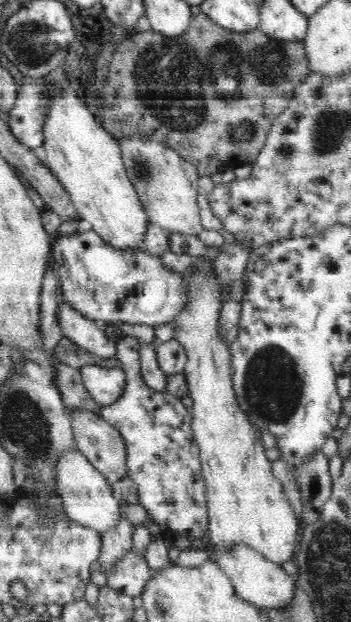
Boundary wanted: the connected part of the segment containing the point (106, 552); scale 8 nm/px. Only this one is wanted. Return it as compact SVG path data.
M121 517L115 529L101 534L101 551L99 560L101 572L106 573L133 548L135 525Z

